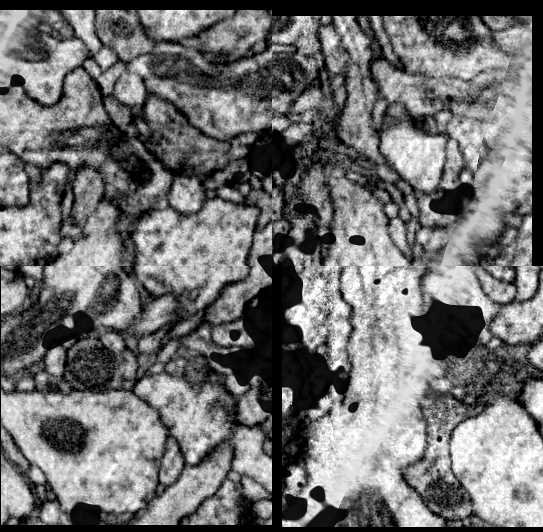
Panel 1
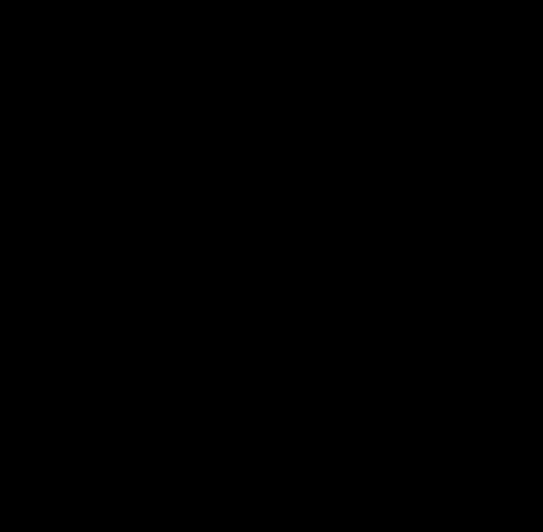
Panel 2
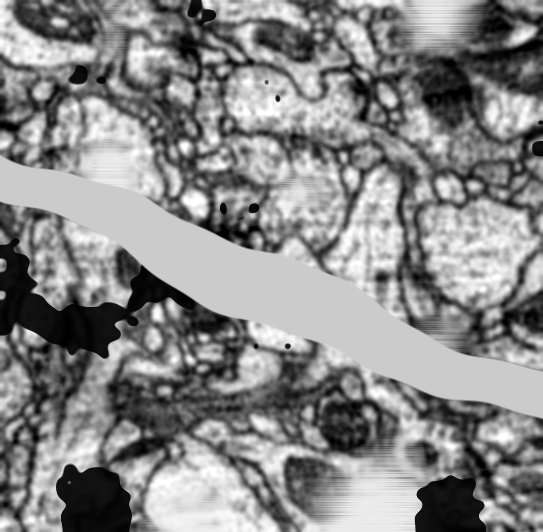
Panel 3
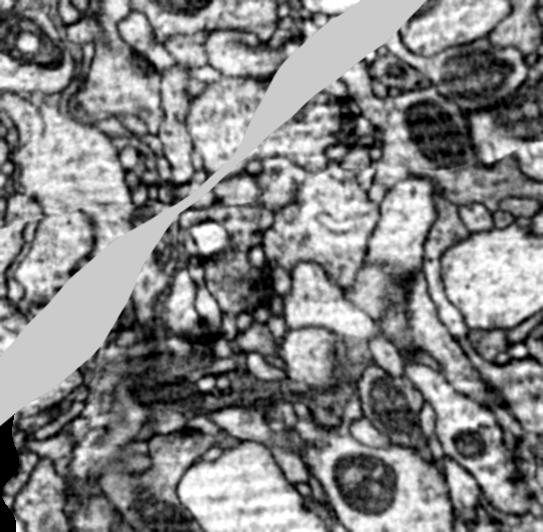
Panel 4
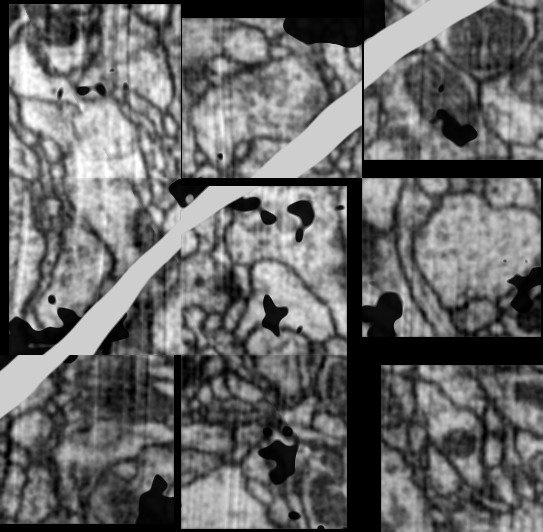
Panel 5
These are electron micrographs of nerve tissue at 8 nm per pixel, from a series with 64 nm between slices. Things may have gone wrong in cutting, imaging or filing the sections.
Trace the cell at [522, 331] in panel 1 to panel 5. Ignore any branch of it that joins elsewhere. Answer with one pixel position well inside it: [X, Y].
[275, 352]

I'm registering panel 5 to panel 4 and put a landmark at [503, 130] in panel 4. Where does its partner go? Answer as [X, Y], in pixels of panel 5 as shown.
[504, 90]

